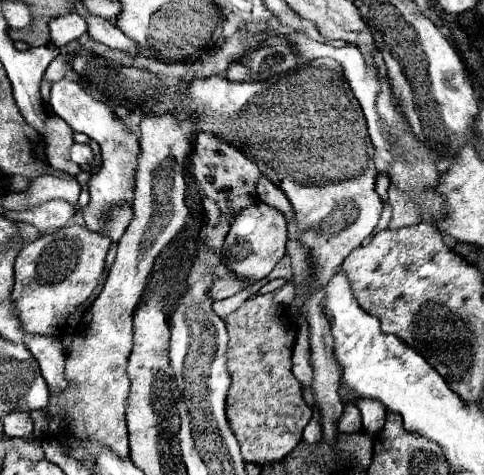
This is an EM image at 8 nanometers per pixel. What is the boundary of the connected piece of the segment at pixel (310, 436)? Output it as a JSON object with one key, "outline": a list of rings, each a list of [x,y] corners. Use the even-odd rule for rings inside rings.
{"outline":[[[314,410],[312,420],[304,428],[304,442],[306,444],[318,444],[322,440],[322,428],[318,428],[318,410]]]}

